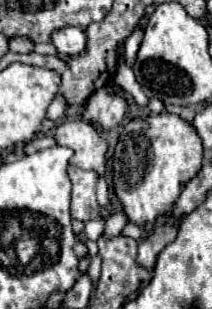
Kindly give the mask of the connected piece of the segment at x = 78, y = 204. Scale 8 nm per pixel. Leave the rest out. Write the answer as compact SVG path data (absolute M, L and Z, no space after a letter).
M70 166L68 176L72 180L70 214L74 220L80 220L86 224L98 216L96 180L99 175L94 170L82 170L82 168Z

